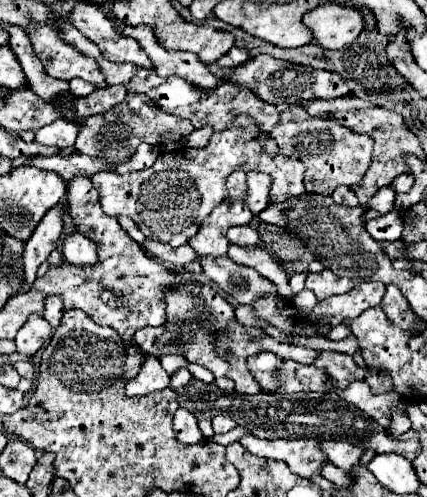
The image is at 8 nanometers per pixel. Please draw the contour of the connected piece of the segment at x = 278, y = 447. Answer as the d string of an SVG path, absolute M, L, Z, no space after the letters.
M246 434L239 442L254 456L284 460L290 470L302 478L320 476L322 464L328 462L326 454L320 450L320 440L262 440Z

